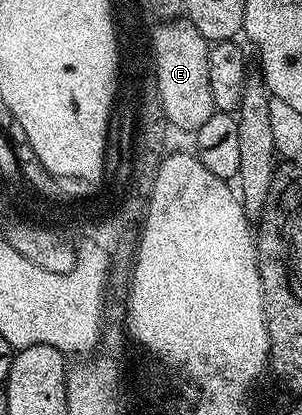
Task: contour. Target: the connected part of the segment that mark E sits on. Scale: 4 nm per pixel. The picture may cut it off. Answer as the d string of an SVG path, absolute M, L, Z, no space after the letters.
M187 19L161 20L161 25L154 46L154 78L164 108L164 118L173 130L198 130L216 109L208 78L210 42Z

